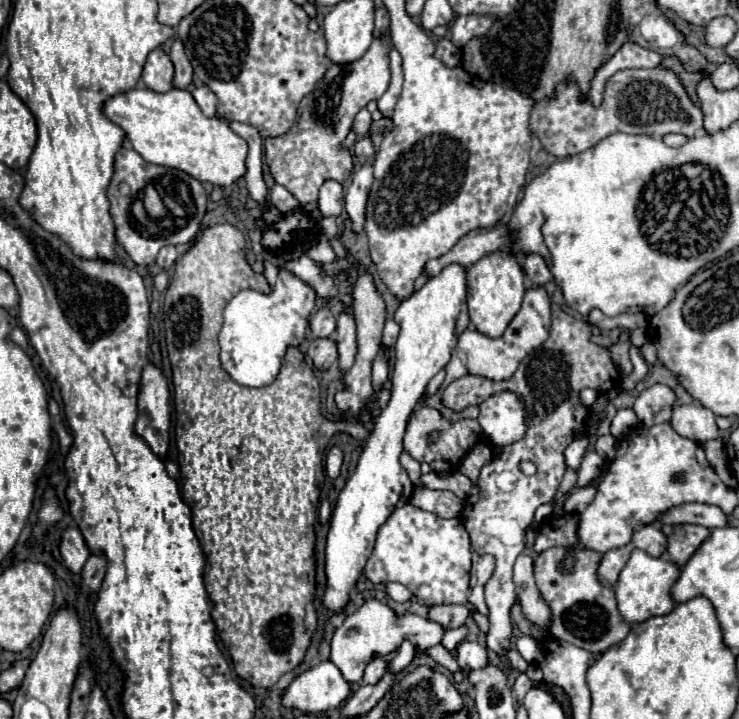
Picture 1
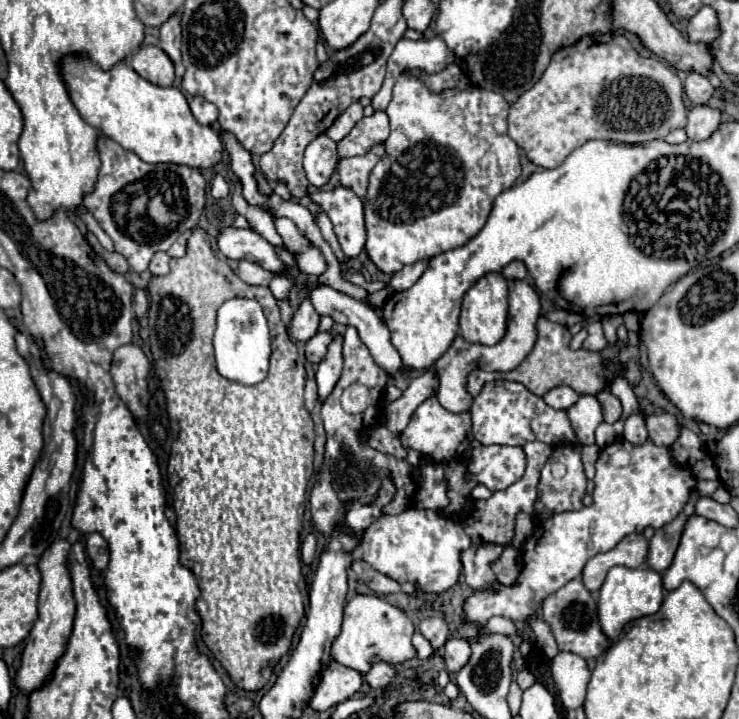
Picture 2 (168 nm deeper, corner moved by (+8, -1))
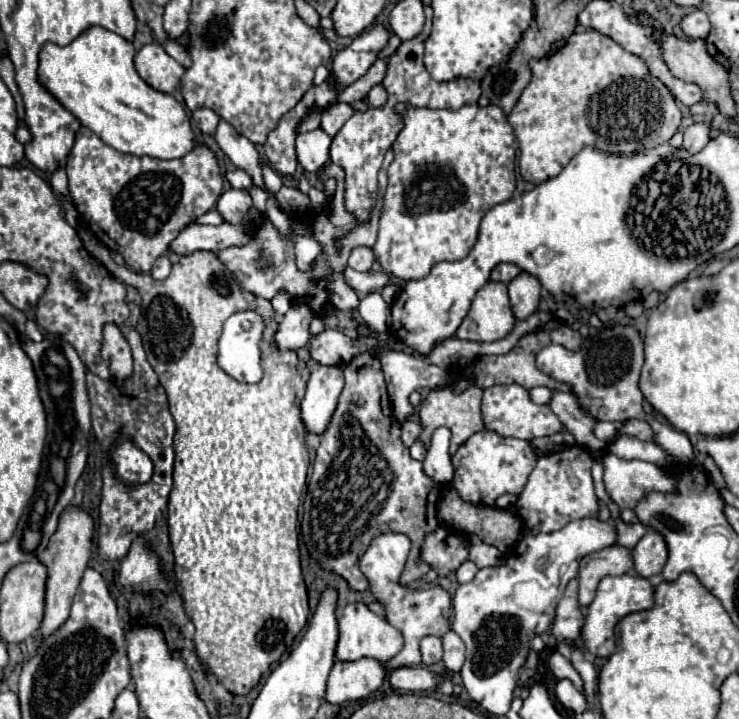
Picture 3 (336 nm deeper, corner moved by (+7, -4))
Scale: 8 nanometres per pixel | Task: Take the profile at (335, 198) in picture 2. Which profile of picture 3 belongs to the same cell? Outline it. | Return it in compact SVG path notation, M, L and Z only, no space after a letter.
M357 246L357 248L353 248L353 252L349 256L349 266L353 270L357 270L357 272L367 272L371 268L373 260L375 260L375 256L373 256L373 252L369 248Z

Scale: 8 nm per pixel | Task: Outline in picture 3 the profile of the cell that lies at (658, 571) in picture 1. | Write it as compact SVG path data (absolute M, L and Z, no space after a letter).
M621 574L621 576L607 576L599 582L597 596L587 608L587 620L583 626L583 640L587 652L593 656L611 656L615 650L615 626L621 618L631 612L643 612L653 608L653 592L655 588L651 582L637 574Z

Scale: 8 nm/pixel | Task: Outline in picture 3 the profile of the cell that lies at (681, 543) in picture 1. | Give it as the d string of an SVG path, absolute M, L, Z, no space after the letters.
M649 530L639 544L633 548L633 560L635 560L635 570L643 578L651 578L655 574L661 574L665 562L667 562L667 544L665 538L659 532Z

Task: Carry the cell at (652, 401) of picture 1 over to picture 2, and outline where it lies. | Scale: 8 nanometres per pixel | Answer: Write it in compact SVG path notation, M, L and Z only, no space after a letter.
M632 415L628 417L628 421L624 423L624 435L622 435L628 443L632 445L642 445L648 439L648 431L644 425L644 417L642 415Z

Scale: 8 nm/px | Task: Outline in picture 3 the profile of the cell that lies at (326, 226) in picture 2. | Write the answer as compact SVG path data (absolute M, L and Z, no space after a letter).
M345 268L345 280L347 280L347 284L357 292L357 294L361 294L361 296L365 296L365 294L369 294L369 292L377 292L377 290L381 290L383 286L387 286L387 284L391 284L389 280L389 276L385 274L385 272L373 272L373 270L369 270L369 272L355 272L353 268Z

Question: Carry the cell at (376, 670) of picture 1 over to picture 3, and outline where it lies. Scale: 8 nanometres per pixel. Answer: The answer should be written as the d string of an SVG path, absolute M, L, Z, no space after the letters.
M423 666L415 668L397 668L391 670L387 676L387 682L395 690L407 690L407 692L421 692L421 690L435 690L441 678L447 678L447 674L433 674Z

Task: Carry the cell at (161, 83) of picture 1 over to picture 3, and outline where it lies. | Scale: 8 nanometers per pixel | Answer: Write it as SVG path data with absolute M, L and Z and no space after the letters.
M157 42L143 46L135 54L135 70L155 90L171 94L179 86L185 68L173 60Z

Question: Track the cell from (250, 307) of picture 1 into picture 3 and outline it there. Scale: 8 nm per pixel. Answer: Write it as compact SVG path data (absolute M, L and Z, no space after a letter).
M254 311L235 312L233 316L229 316L223 324L223 332L219 338L219 354L217 354L219 368L225 374L229 374L231 378L235 378L237 382L257 384L263 376L261 348L259 348L261 338L263 338L263 330L265 330L265 326L262 317Z

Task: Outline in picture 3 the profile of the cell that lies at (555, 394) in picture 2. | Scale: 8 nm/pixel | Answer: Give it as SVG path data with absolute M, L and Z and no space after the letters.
M533 388L529 390L531 400L537 404L549 404L549 400L553 398L553 390L551 388Z

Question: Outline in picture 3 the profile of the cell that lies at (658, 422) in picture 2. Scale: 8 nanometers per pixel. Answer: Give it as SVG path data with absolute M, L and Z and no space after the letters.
M629 420L619 430L619 434L629 434L629 436L635 436L635 438L645 440L645 442L655 442L655 432L653 432L653 428L645 420Z

